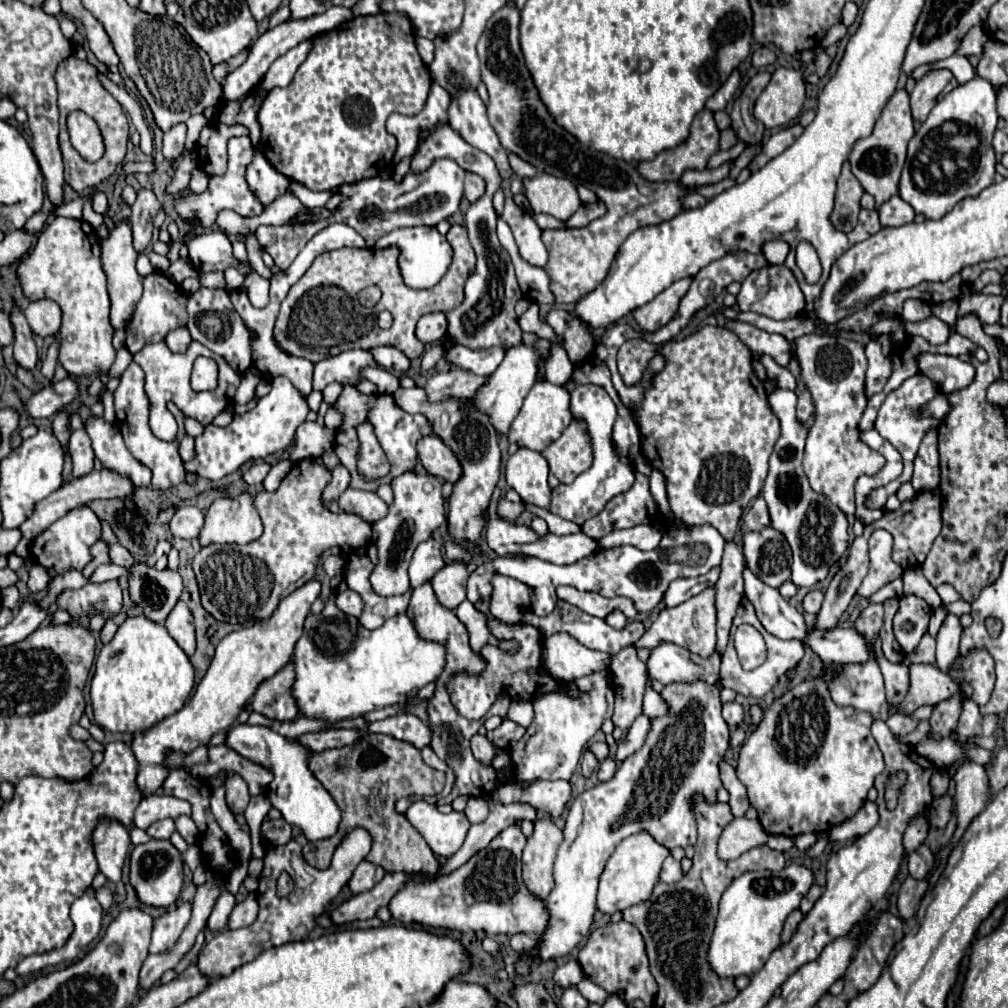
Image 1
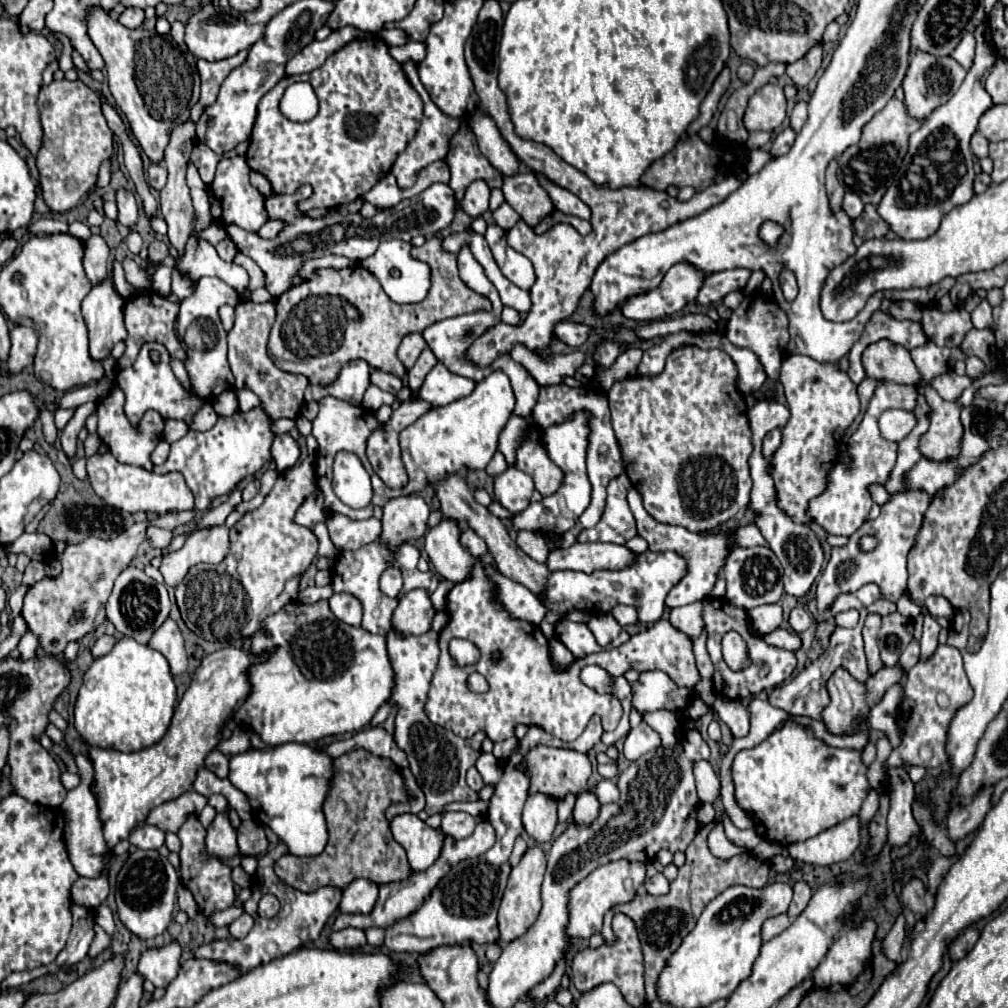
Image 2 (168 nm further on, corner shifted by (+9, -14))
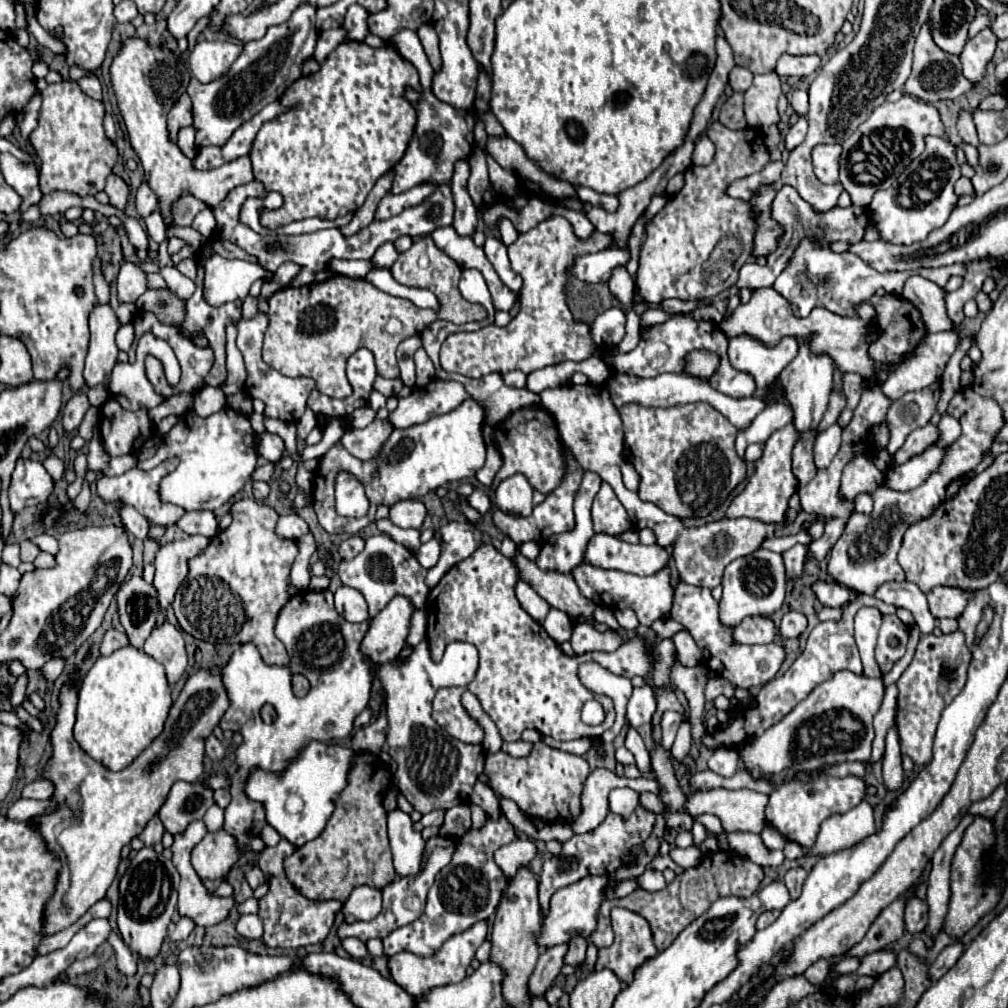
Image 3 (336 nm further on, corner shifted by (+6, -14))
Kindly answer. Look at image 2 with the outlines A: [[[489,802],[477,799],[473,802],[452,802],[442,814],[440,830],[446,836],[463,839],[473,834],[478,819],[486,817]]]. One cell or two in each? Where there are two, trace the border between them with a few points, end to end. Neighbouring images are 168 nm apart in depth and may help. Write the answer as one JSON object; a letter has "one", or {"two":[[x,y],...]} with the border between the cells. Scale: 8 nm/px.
{"A":{"two":[[446,811],[466,811],[477,819]]}}

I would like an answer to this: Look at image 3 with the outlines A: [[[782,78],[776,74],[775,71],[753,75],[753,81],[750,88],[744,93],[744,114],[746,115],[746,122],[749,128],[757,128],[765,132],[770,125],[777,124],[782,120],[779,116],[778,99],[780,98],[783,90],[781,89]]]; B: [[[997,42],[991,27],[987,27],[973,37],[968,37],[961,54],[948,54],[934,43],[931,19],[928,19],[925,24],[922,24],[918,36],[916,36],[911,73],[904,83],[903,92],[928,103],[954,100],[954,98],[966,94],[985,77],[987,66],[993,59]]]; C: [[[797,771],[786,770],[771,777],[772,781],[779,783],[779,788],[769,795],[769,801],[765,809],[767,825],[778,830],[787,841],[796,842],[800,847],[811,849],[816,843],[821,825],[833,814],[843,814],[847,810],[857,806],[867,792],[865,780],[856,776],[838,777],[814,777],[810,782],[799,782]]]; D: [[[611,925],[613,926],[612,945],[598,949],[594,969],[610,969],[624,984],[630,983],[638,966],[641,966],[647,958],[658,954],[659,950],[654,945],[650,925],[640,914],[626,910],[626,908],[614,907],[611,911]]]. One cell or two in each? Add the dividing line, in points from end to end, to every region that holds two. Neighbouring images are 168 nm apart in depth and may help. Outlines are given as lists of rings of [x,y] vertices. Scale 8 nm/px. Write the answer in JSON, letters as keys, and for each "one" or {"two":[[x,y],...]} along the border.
{"A":"one","B":{"two":[[959,55],[961,72],[974,85]]},"C":"one","D":"one"}

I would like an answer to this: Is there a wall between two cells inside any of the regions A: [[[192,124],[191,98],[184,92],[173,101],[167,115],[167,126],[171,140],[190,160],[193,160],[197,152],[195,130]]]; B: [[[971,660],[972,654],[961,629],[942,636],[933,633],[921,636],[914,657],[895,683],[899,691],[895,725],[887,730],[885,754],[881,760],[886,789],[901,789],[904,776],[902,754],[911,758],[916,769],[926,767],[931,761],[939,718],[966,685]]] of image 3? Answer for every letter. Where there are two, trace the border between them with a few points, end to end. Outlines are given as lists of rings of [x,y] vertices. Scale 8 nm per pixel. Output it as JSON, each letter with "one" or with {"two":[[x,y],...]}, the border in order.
{"A":{"two":[[191,126],[181,126],[177,130],[175,142]]},"B":{"two":[[895,725],[898,740],[901,754]]}}

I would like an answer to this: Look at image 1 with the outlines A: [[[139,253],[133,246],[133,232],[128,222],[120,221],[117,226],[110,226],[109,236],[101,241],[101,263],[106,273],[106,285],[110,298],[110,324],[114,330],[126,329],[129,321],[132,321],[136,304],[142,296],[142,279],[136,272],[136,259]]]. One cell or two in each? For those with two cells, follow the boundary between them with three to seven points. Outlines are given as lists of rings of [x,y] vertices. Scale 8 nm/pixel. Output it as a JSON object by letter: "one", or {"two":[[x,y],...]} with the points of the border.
{"A":"one"}

